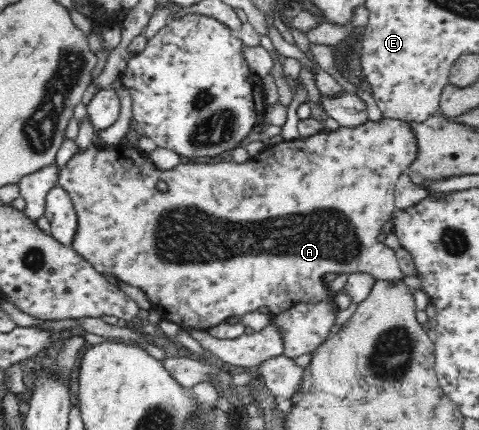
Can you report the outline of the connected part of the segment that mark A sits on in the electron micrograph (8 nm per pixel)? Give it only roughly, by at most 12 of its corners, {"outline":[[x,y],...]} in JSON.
{"outline":[[384,118],[173,169],[58,175],[72,247],[175,327],[267,307],[283,355],[378,241],[417,157]]}

